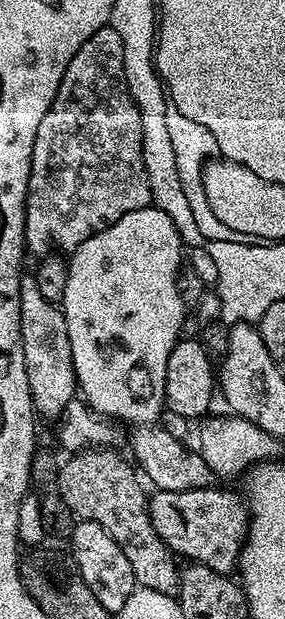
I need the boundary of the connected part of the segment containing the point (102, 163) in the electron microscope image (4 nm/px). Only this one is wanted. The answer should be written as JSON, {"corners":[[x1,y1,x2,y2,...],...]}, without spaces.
{"corners":[[107,26,96,30,80,50,76,50,76,58,68,62,68,70,64,70,64,78,60,82,60,90,56,90,56,98,44,114,44,122,40,122,40,130,36,130,36,142,32,146,32,162,30,163,30,177,28,178,28,190,26,191,26,250,31,257,41,258,51,255,55,249,69,254,74,251,84,238,92,238,100,230,112,226,124,214,132,214,132,210,151,207,150,179,148,170,144,166,144,154,142,153,142,111,138,109,130,96,130,87,126,84,126,71,124,70,124,46,120,42,120,34,116,34,113,26]]}

